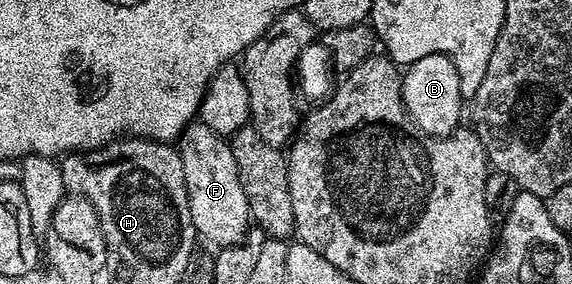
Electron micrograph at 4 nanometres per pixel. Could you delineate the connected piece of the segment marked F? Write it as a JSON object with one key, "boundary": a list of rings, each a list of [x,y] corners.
{"boundary":[[[195,121],[189,123],[185,129],[183,129],[181,135],[176,140],[176,150],[180,157],[180,165],[184,165],[184,181],[186,182],[186,188],[188,189],[188,209],[192,213],[192,225],[195,232],[199,236],[202,235],[210,243],[215,243],[215,248],[221,249],[223,247],[235,247],[238,243],[243,242],[247,238],[246,230],[252,227],[252,220],[250,218],[250,210],[248,209],[248,197],[244,197],[244,188],[240,185],[240,173],[236,173],[236,157],[232,157],[232,149],[229,142],[223,136],[212,133],[212,129],[208,129],[208,125],[204,125],[201,121]]]}

